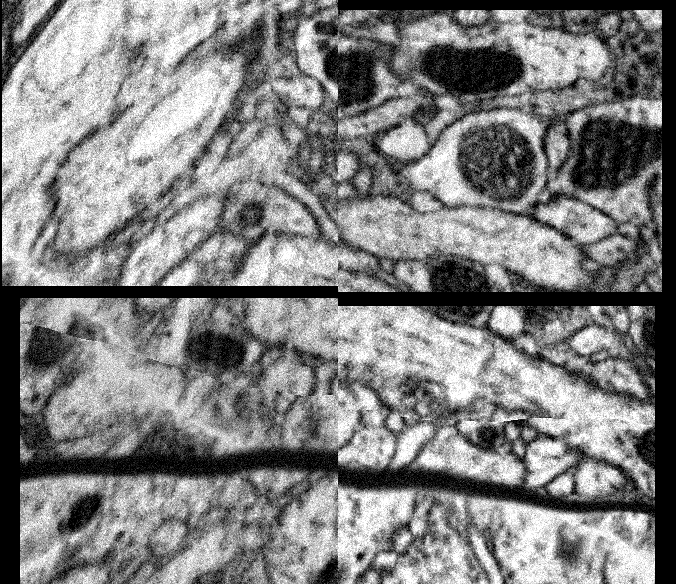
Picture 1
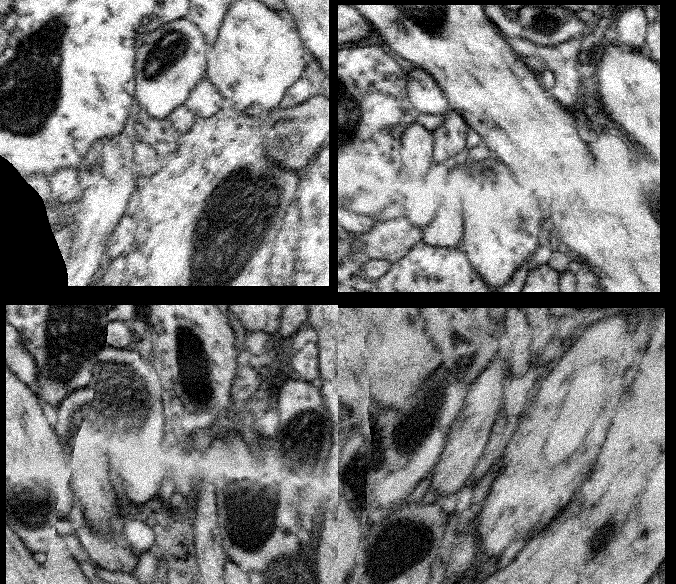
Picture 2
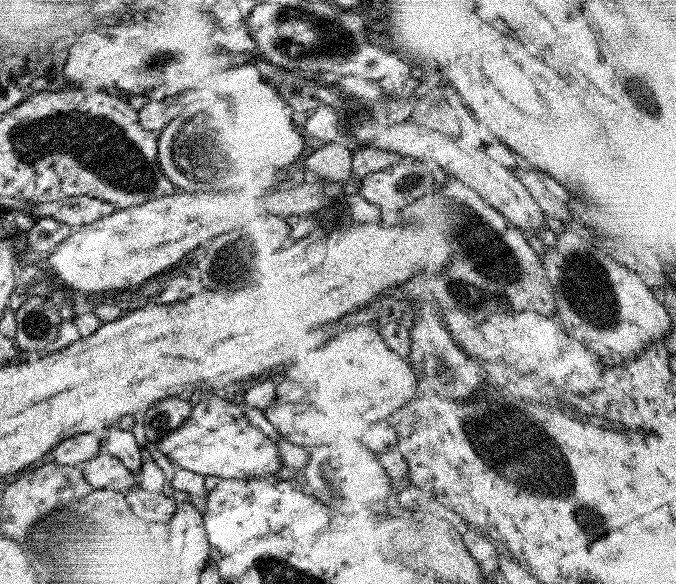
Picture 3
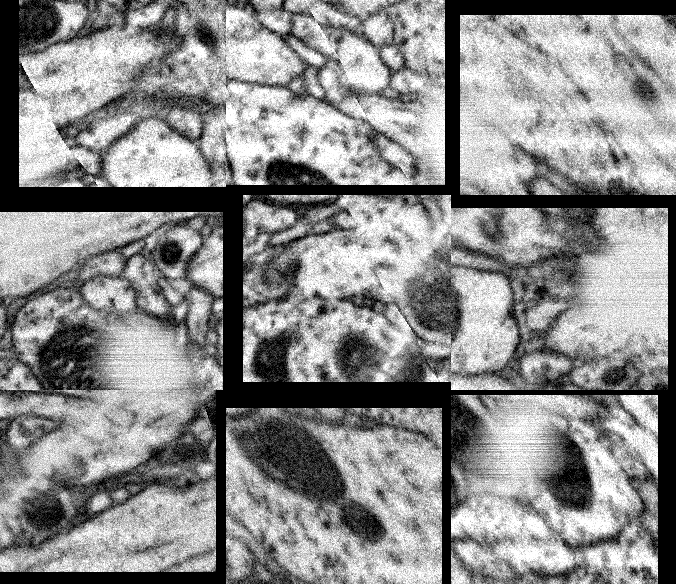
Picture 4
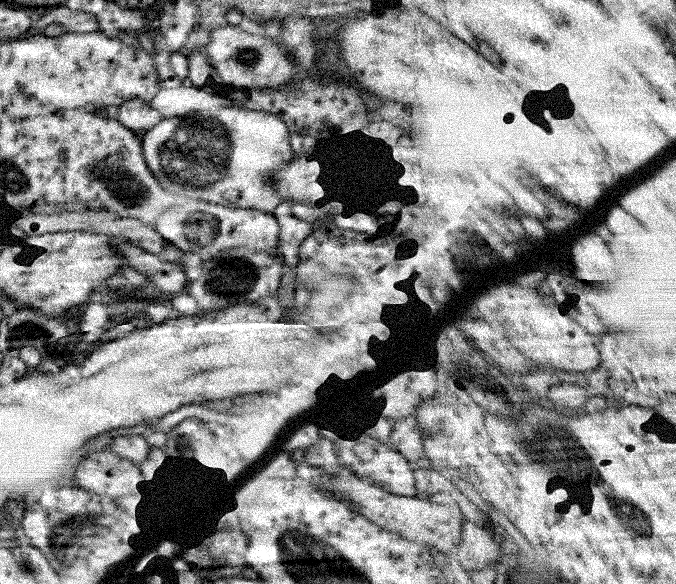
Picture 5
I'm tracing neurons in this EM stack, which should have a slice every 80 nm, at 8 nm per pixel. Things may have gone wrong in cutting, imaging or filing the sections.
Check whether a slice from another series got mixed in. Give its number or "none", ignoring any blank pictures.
none

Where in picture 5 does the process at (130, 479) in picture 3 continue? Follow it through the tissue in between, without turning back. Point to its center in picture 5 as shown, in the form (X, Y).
(105, 474)

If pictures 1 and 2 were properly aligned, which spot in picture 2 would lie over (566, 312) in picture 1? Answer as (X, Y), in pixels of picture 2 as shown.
(600, 96)

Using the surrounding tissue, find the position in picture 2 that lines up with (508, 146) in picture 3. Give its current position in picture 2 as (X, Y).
(518, 418)

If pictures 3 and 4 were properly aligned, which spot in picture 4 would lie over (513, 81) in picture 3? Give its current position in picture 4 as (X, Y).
(522, 82)

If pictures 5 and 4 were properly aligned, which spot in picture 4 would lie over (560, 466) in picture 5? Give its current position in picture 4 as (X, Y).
(304, 478)

